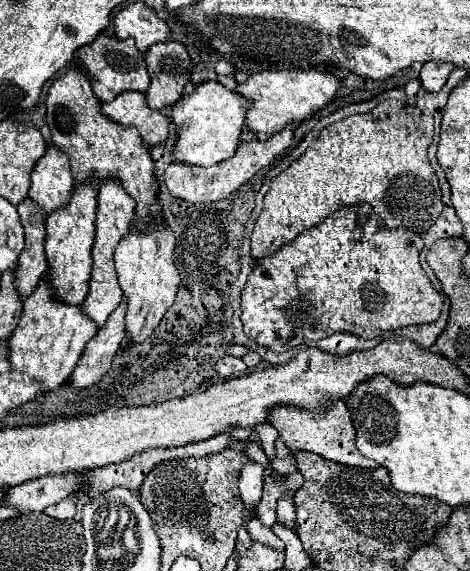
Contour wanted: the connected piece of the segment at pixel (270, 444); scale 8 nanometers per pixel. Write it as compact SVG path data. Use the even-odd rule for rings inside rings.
M263 422L263 424L255 426L255 433L258 439L261 440L261 446L263 446L265 454L269 458L273 458L275 456L275 440L279 437L277 430L271 424Z

